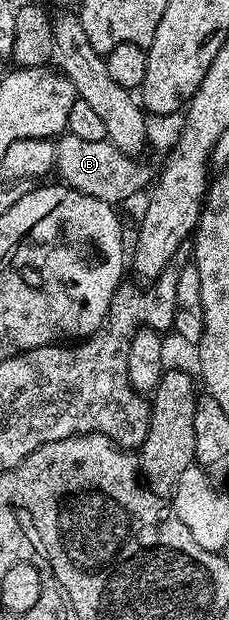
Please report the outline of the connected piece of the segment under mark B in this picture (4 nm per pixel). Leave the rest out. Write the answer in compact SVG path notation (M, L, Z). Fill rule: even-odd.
M66 133L56 143L54 171L62 178L59 180L73 191L111 205L119 205L125 199L132 198L141 187L151 186L152 171L150 175L149 165L138 161L135 156L125 155L108 141L84 141L81 137Z

